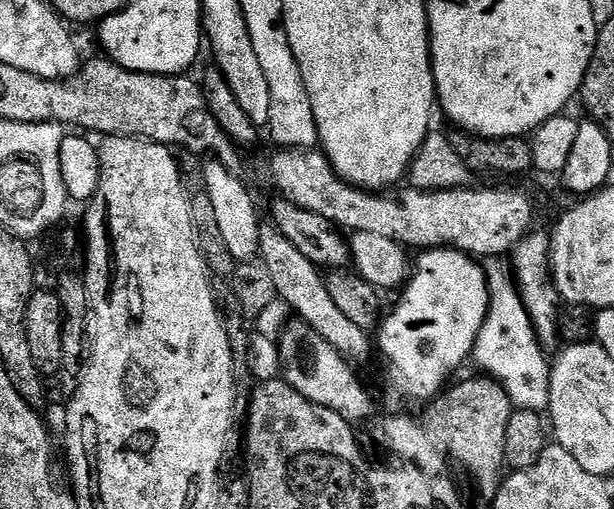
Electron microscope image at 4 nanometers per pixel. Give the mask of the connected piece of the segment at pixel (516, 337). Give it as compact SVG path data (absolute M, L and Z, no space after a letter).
M507 257L485 258L482 265L488 281L488 315L482 328L474 335L474 362L510 396L513 407L522 410L547 411L550 404L549 355L536 338L530 316L522 304L522 296L512 277Z

